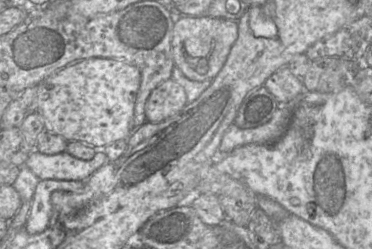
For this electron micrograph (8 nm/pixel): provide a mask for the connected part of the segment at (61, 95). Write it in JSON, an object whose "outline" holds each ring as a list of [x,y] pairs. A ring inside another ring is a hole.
{"outline":[[[91,57],[88,59],[83,59],[66,67],[56,71],[44,80],[42,80],[38,85],[38,109],[37,111],[42,115],[45,124],[45,130],[53,134],[62,136],[64,139],[69,141],[81,141],[87,145],[90,145],[96,149],[102,149],[107,145],[110,145],[118,140],[127,139],[133,132],[133,119],[134,119],[134,108],[136,96],[141,83],[141,74],[136,66],[126,63],[121,60],[113,58],[101,58],[101,57]]]}

